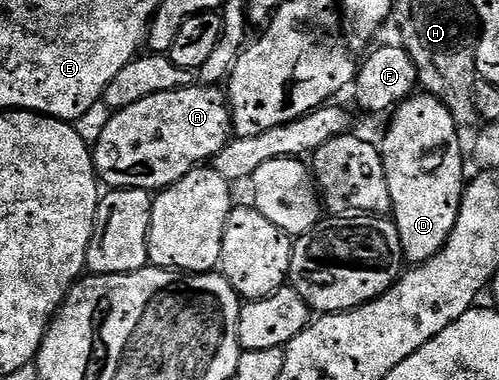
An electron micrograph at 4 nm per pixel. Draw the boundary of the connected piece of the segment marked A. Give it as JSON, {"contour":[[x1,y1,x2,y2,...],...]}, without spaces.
{"contour":[[196,83,173,93,149,95,141,103,133,103,112,112,101,139,93,143,95,175,111,189,146,189,158,191,175,185,192,169,210,162,232,140,231,106,227,94,219,85]]}

